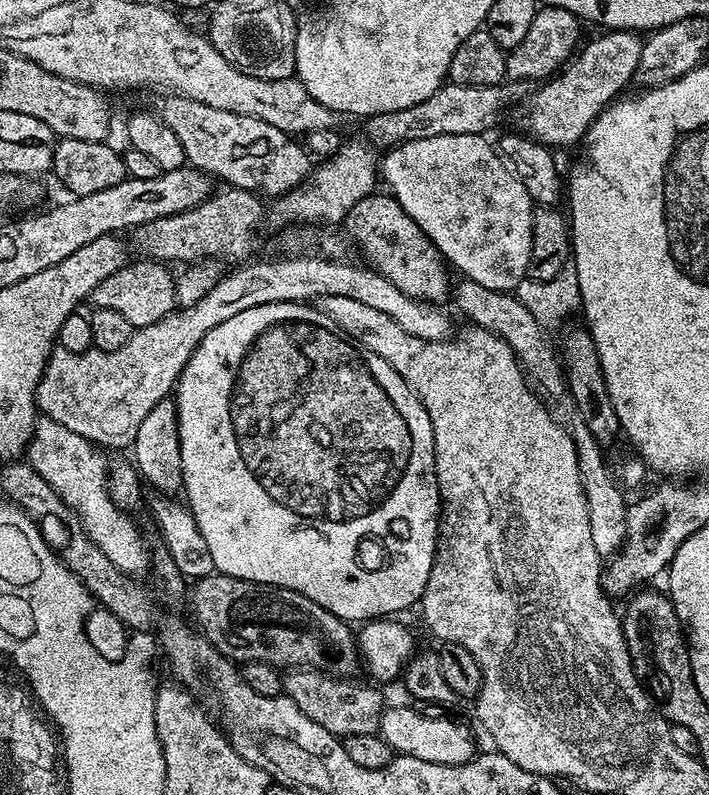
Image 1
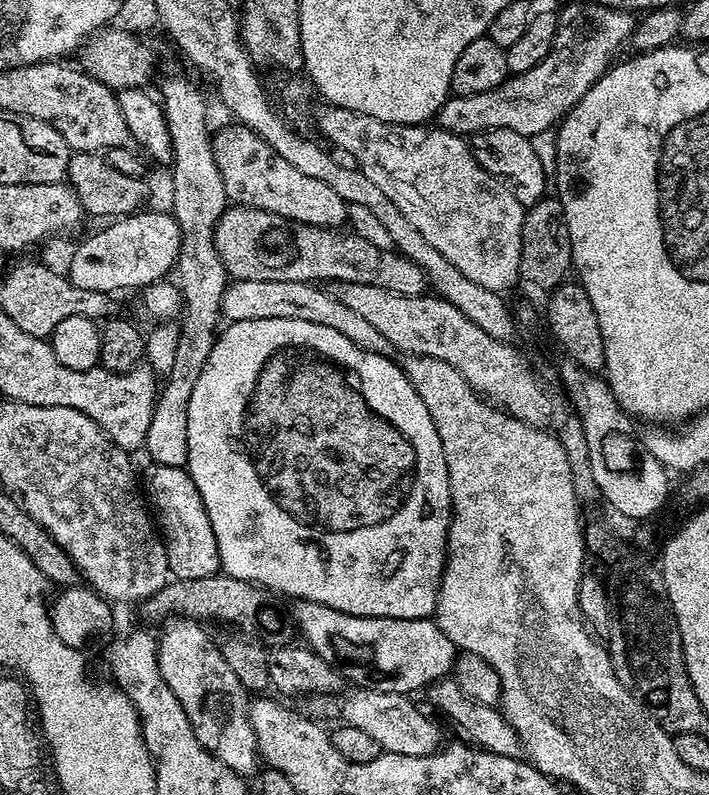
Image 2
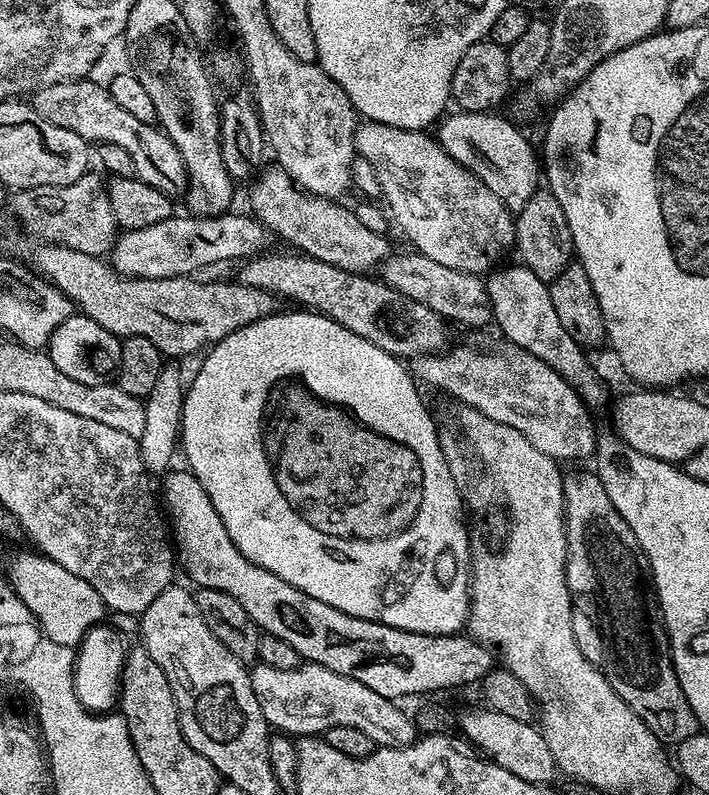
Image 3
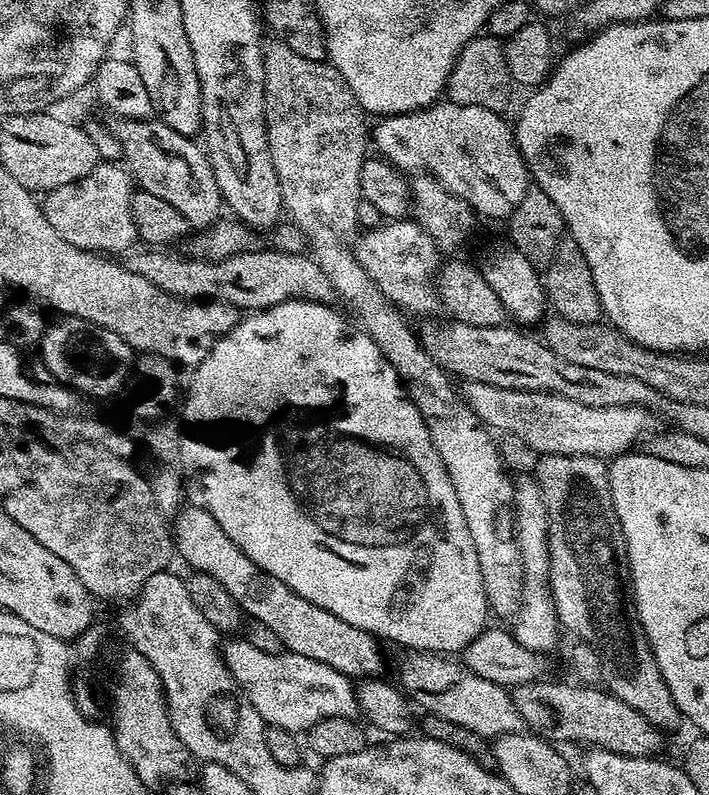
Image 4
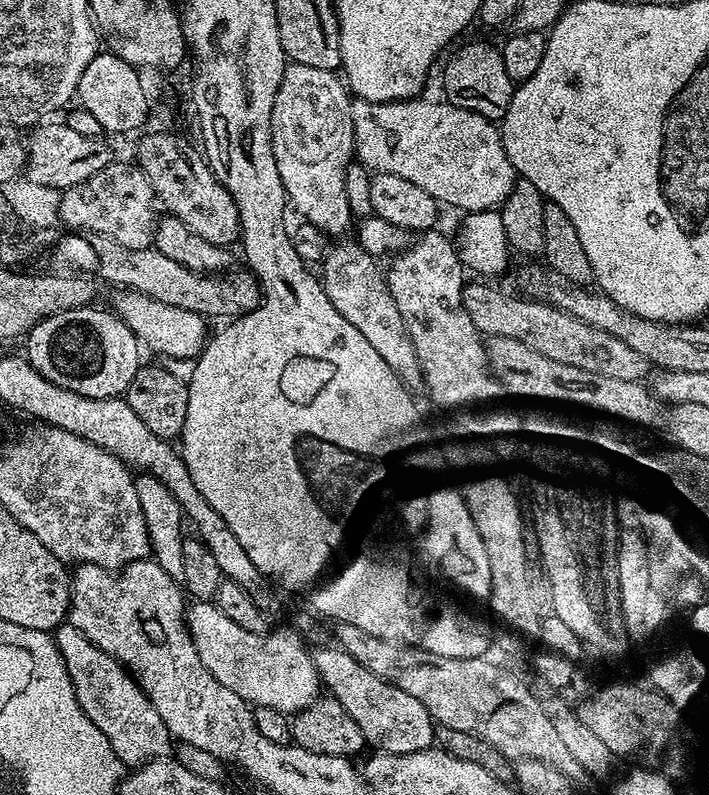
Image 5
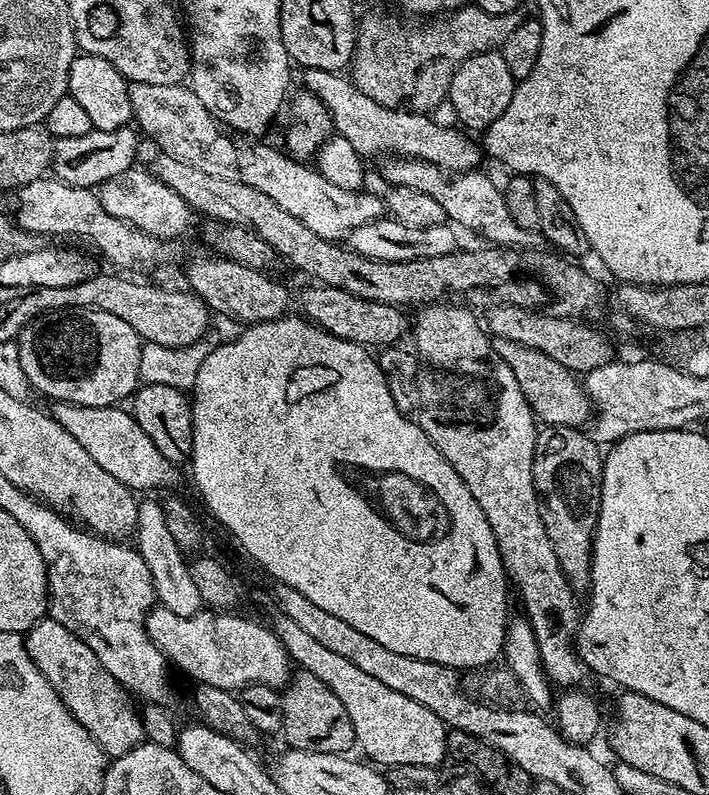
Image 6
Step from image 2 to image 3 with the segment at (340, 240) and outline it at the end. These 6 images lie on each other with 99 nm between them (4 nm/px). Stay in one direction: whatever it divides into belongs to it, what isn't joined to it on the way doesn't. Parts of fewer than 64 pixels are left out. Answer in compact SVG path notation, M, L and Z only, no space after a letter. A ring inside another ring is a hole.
M407 250L389 255L378 269L379 279L383 280L398 294L414 302L422 302L443 316L445 321L466 324L470 328L480 328L492 320L492 308L488 304L488 290L485 281L462 270L450 270L441 266L434 258L426 258L420 252Z

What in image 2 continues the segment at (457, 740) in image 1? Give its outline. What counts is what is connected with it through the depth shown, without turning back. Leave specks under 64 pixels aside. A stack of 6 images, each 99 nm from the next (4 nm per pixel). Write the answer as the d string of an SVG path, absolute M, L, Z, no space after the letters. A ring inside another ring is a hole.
M352 690L340 708L340 720L350 726L358 726L358 730L366 730L371 734L374 742L385 752L394 754L410 754L411 756L429 756L432 752L439 752L442 747L440 741L440 728L435 724L435 719L422 714L420 704L415 699L409 698L403 692L369 692L367 690Z

